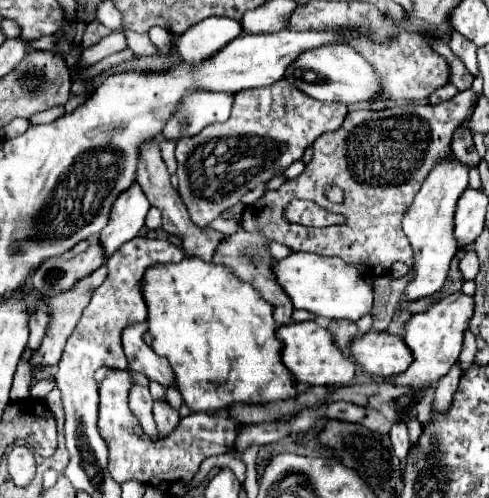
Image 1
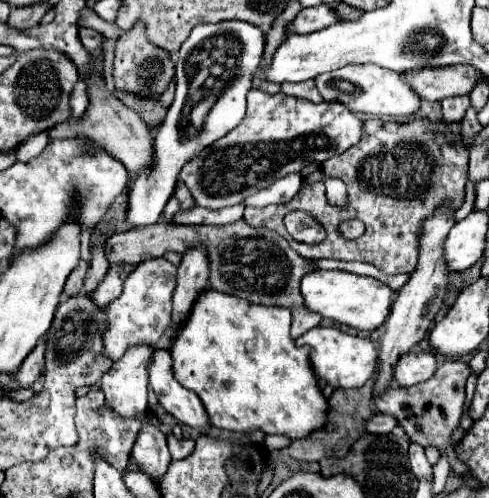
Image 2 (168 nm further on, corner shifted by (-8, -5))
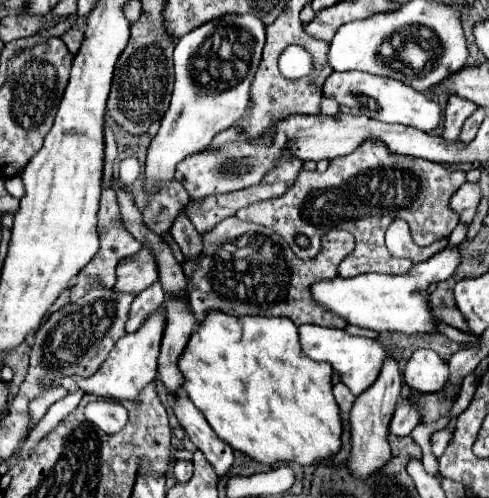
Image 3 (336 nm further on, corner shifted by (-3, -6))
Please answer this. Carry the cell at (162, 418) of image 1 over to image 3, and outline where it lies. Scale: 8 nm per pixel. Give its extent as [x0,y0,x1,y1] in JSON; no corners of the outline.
[175,460,193,482]

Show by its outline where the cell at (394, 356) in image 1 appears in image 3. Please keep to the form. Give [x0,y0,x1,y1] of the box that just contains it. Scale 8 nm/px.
[403,348,447,392]

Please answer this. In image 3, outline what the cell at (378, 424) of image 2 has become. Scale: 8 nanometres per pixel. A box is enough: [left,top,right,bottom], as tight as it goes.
[389,400,419,436]

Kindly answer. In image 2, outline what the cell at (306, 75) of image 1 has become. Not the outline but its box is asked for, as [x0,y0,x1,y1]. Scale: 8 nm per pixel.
[316,65,420,117]

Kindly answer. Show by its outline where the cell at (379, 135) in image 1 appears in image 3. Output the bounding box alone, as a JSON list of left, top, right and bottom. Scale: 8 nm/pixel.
[235,140,467,276]

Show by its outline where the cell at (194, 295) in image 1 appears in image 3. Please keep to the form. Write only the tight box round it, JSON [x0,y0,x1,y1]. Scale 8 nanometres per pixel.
[179,312,343,466]

